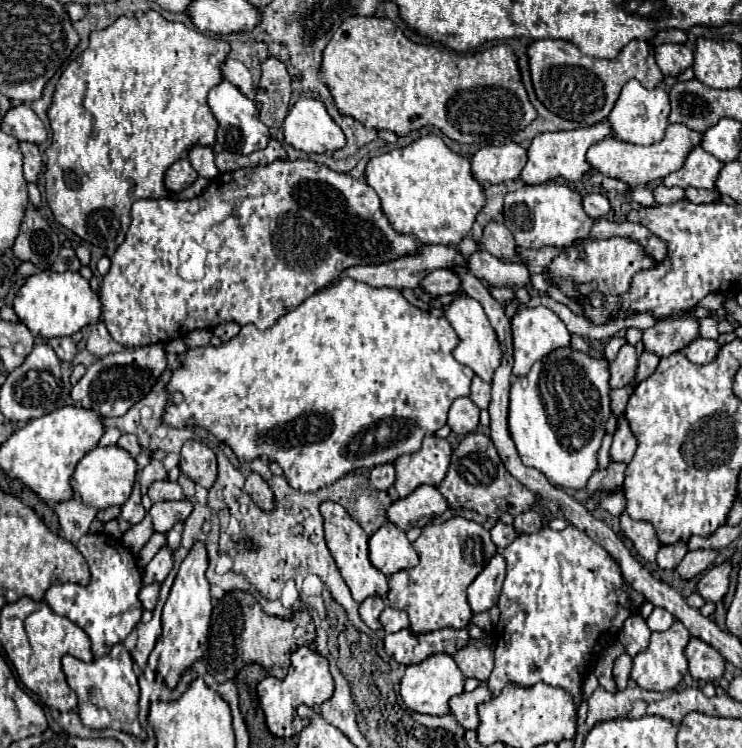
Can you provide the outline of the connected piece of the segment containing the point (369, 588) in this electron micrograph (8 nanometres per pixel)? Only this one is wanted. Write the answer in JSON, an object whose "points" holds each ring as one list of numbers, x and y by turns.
{"points":[[324,501,320,503,320,513,324,517,324,533,326,533,326,545,346,581,346,585,352,591,352,597,356,603,362,603,366,597,370,595,378,595,378,597,386,597,388,591,388,579,376,569,372,567,370,559,368,559,368,535,366,531,350,517,350,513,334,503,334,501]]}

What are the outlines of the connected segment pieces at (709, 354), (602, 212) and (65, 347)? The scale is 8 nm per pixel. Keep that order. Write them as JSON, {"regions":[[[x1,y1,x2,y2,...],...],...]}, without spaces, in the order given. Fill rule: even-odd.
{"regions":[[[694,339,692,343,688,343,682,353,692,361,692,363,698,363,698,365,704,365,704,363,710,363,710,359,714,359,714,355,718,353,720,345,718,341,712,341,712,339]],[[590,193,584,197,584,211,592,217,592,219,600,219,606,217,610,211,610,201,606,195,602,193]],[[54,337,54,339,48,339,46,343,56,351,56,355,62,361,74,361,76,345,74,345,74,341,70,337]]]}

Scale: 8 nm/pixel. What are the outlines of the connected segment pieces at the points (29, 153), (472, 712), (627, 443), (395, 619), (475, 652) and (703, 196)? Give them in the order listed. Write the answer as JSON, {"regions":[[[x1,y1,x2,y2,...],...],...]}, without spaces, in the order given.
{"regions":[[[22,141,20,143,20,151,24,155,24,177,26,181,34,181,38,179,38,173,42,171,42,155,38,151,38,145]],[[478,685,472,693,460,693,450,697,450,713,464,729,474,729,478,727,478,703,484,703,490,697,492,693,488,691,488,687]],[[618,417,618,427,614,433,614,441,612,441,612,449,610,455,612,459,618,459,622,463,630,463,630,459,634,457,636,451,636,437,626,421,626,417]],[[386,607,380,613,380,623,382,623,384,633,394,633,394,631,400,631,400,629,410,627,410,621,408,621,406,611,398,611,394,607]],[[492,637,470,639,470,643,454,655,454,661,466,677,474,677,474,679,486,683,494,669,494,641,492,641]],[[686,187,684,189,686,197,692,203,714,203,720,201,720,193,716,189,696,189,696,187]]]}

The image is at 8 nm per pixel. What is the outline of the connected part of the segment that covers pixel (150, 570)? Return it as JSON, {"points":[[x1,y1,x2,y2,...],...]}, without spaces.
{"points":[[160,547,158,553,154,555,154,559,146,565,144,569,144,583,162,583,166,579,166,575,172,569,172,551,168,547]]}

